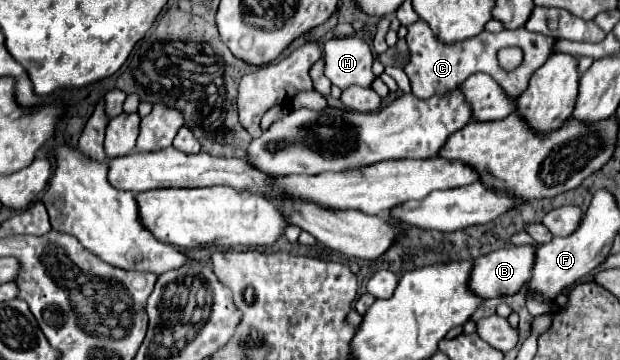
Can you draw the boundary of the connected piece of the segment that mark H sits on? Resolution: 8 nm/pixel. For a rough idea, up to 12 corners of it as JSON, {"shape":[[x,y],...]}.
{"shape":[[353,37],[325,41],[325,75],[341,89],[371,87],[369,45]]}

